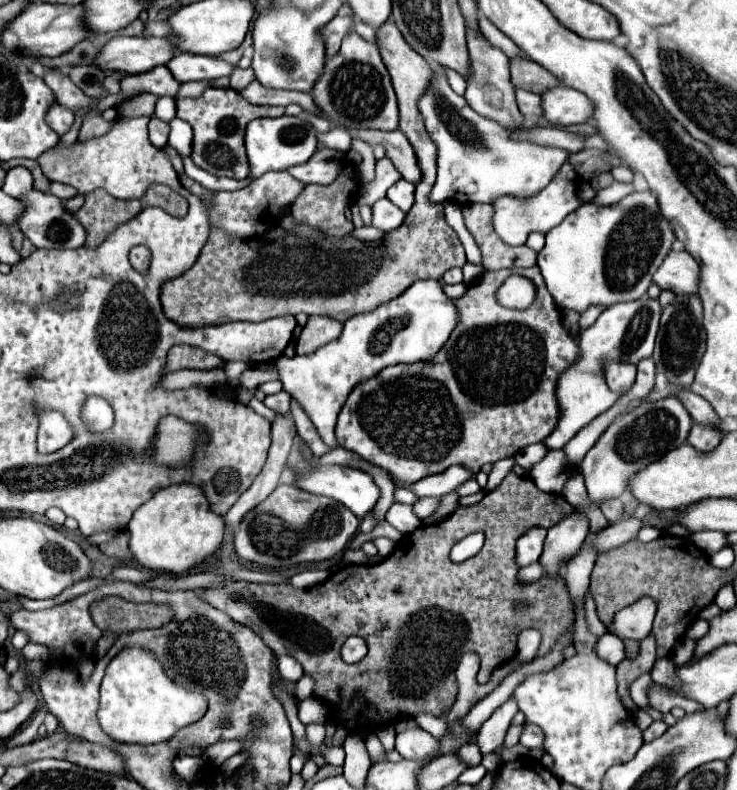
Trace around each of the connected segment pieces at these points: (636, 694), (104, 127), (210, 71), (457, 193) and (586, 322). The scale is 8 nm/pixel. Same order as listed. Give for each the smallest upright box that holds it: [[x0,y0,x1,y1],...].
[[631,673,653,709],[79,111,113,141],[169,53,233,83],[417,63,569,205],[579,307,603,329]]

